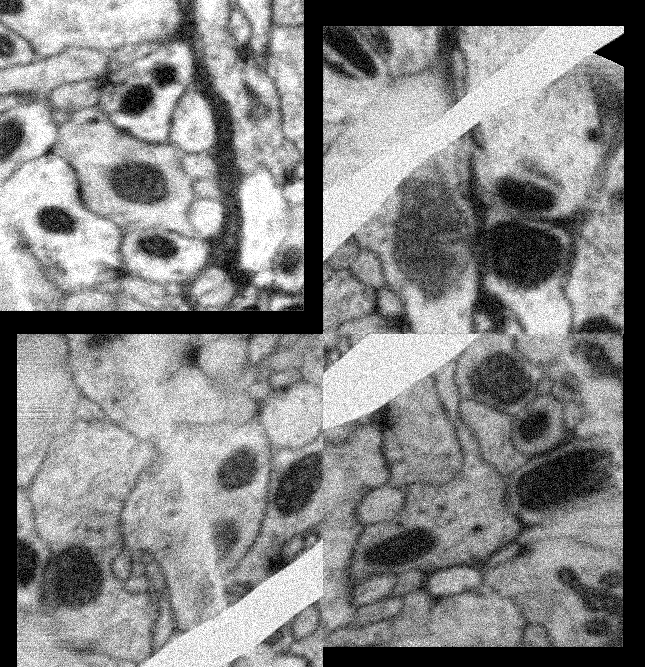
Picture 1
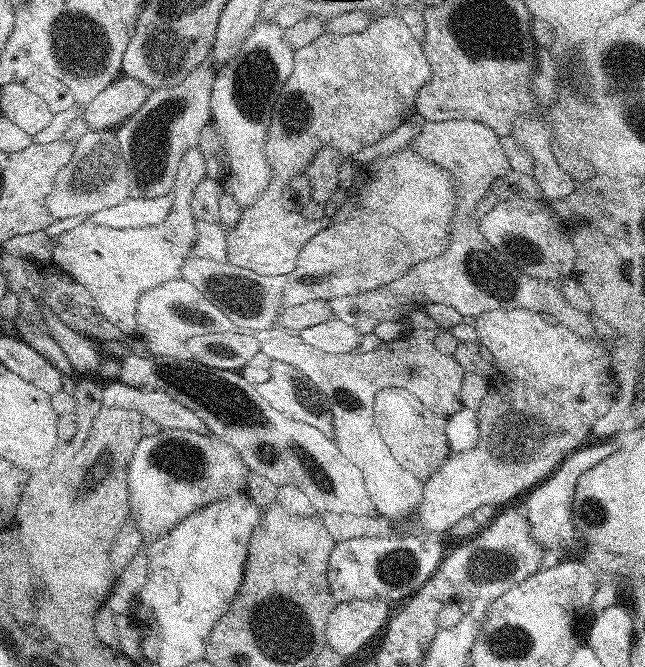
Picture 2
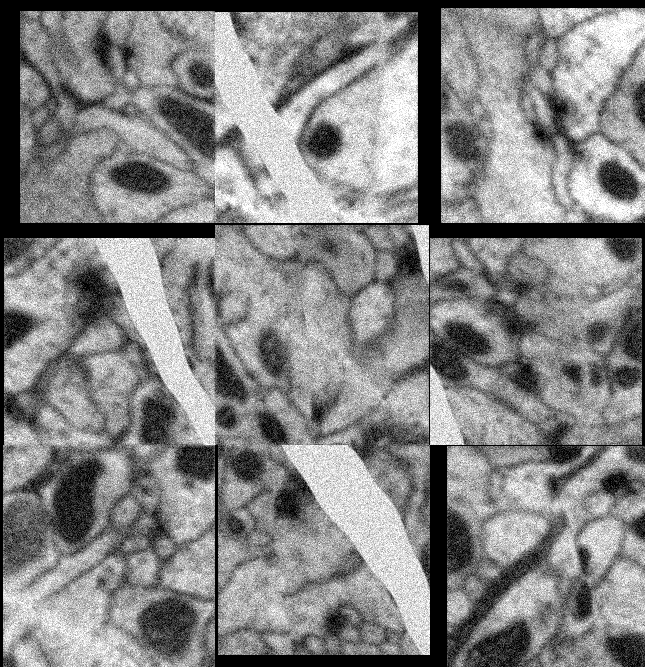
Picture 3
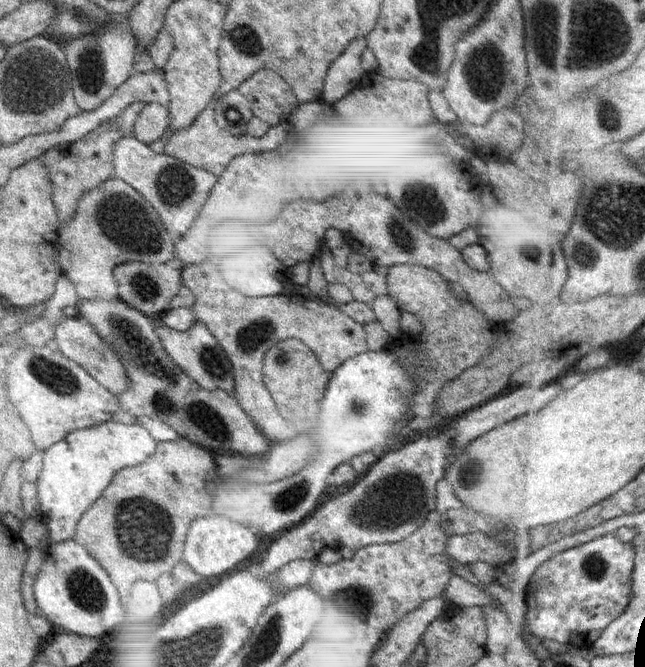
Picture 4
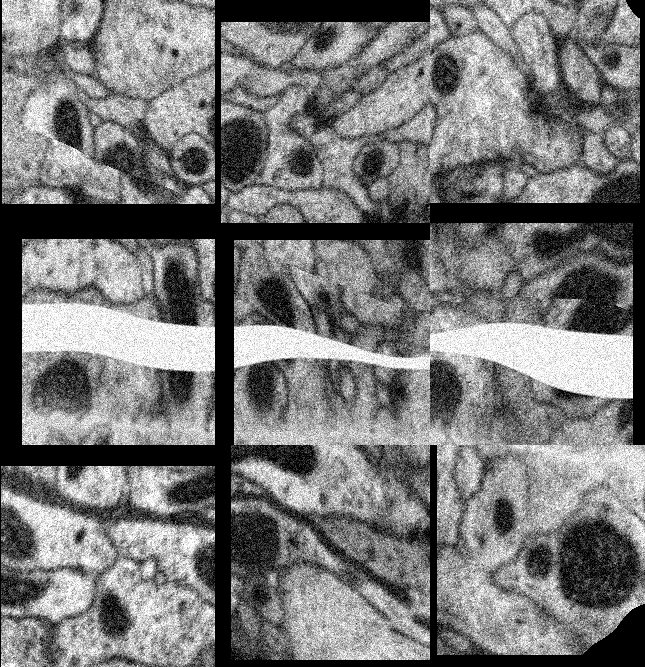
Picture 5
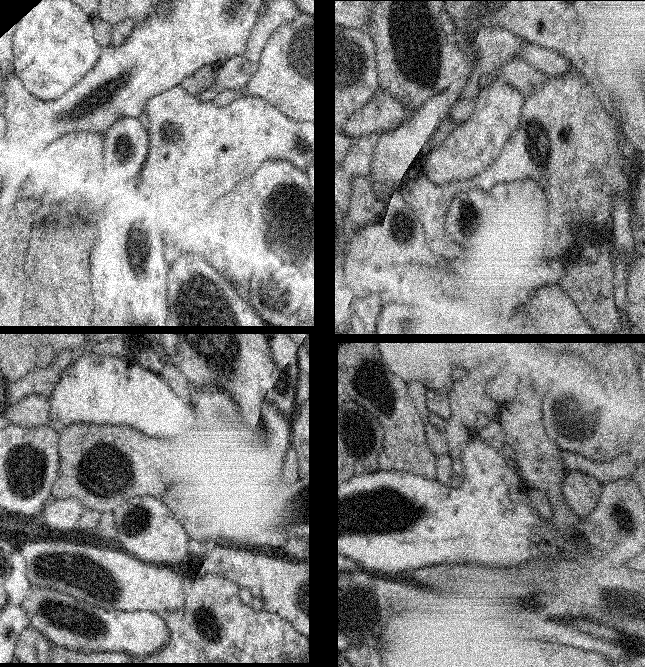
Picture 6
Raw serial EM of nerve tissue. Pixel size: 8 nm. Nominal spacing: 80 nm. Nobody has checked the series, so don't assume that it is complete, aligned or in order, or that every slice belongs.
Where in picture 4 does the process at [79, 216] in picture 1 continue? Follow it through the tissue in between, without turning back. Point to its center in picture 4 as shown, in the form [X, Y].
[76, 471]

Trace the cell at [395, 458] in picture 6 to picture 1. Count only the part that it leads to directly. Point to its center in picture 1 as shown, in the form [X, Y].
[140, 6]

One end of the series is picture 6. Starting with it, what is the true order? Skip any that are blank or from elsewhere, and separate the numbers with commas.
6, 5, 4, 3, 2, 1

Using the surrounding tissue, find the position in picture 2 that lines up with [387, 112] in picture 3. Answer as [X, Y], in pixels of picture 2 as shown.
[637, 493]

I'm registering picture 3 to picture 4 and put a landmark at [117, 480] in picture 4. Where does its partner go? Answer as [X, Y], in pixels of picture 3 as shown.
[630, 64]

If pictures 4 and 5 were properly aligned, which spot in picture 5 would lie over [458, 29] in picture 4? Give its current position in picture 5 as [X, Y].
[599, 257]

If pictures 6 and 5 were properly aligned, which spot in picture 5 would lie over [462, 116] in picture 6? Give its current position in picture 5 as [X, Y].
[385, 79]

